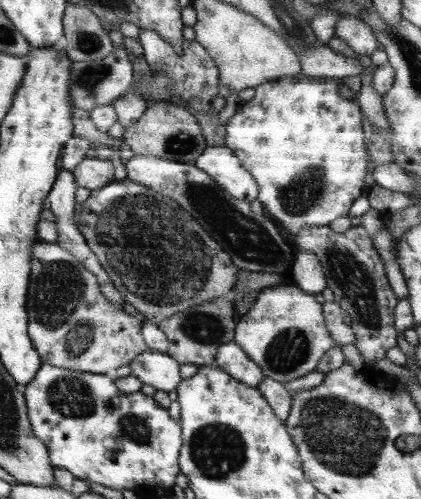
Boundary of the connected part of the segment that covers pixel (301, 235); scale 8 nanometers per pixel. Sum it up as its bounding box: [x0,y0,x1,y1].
[291,225,397,366]

